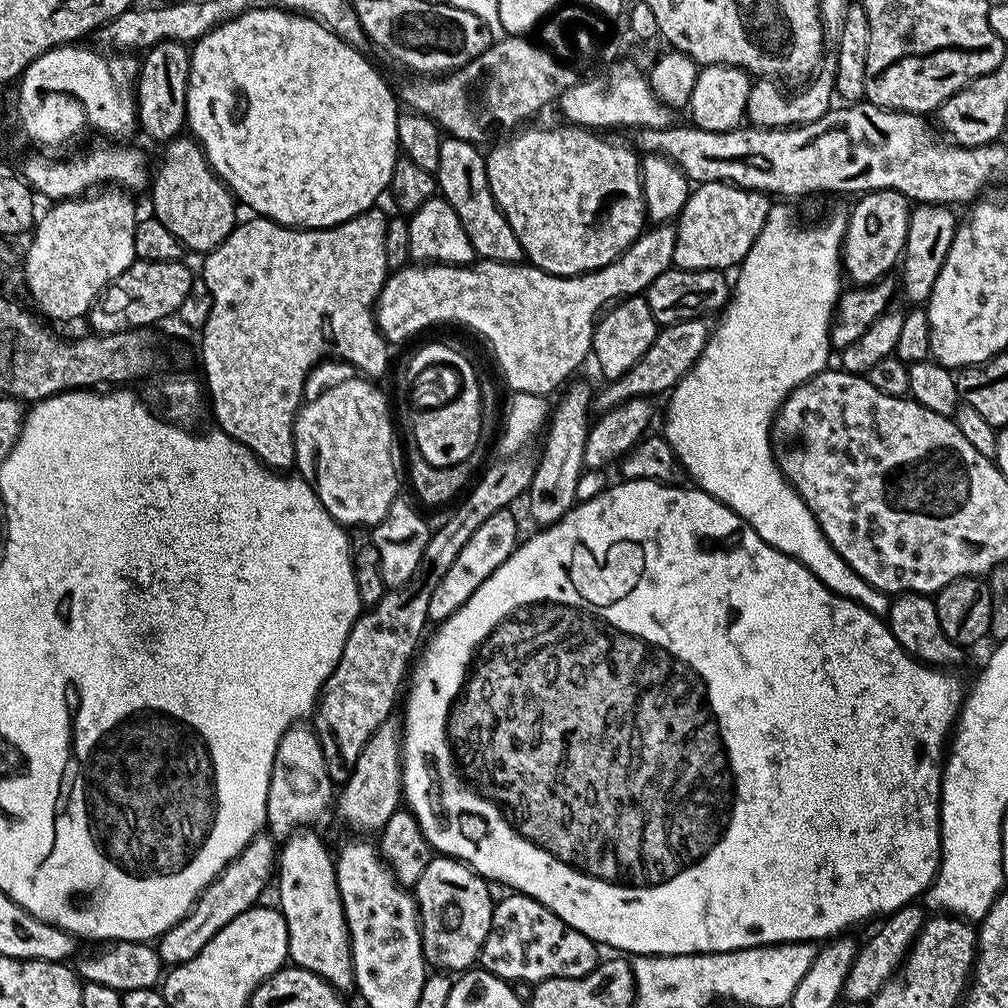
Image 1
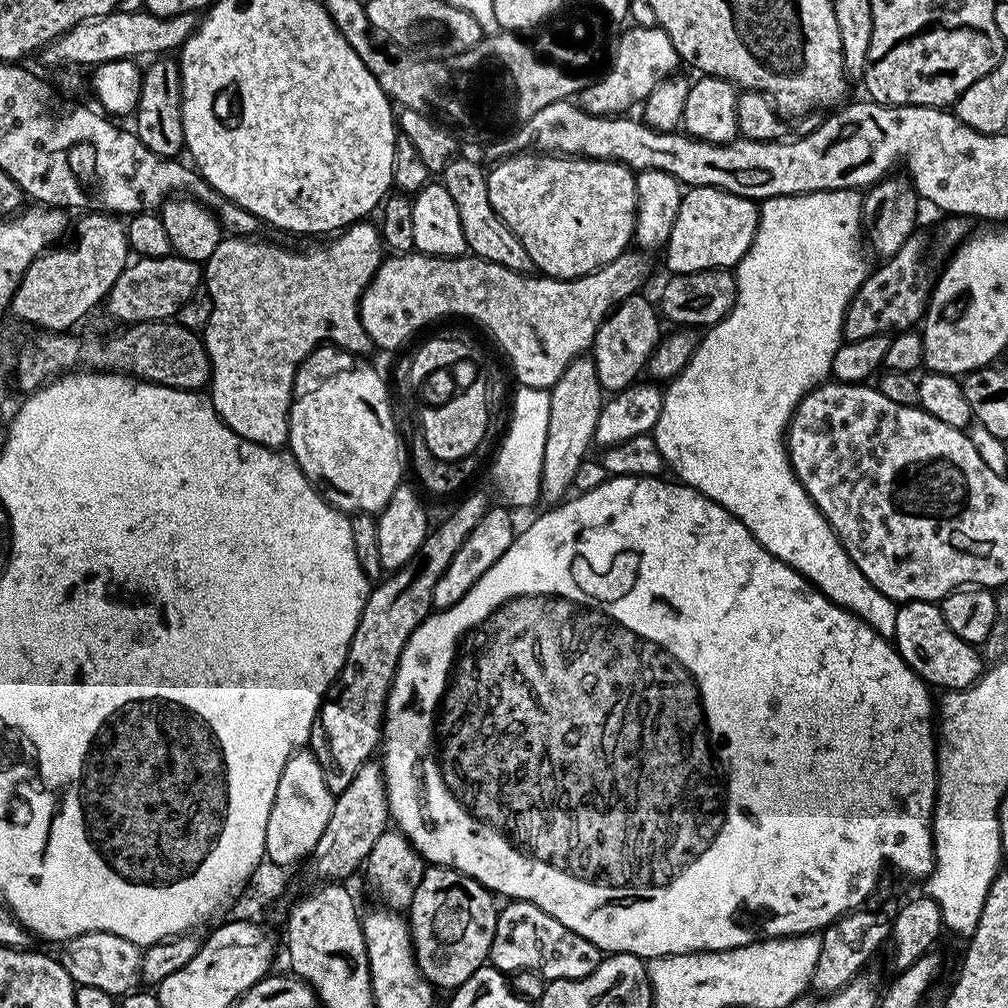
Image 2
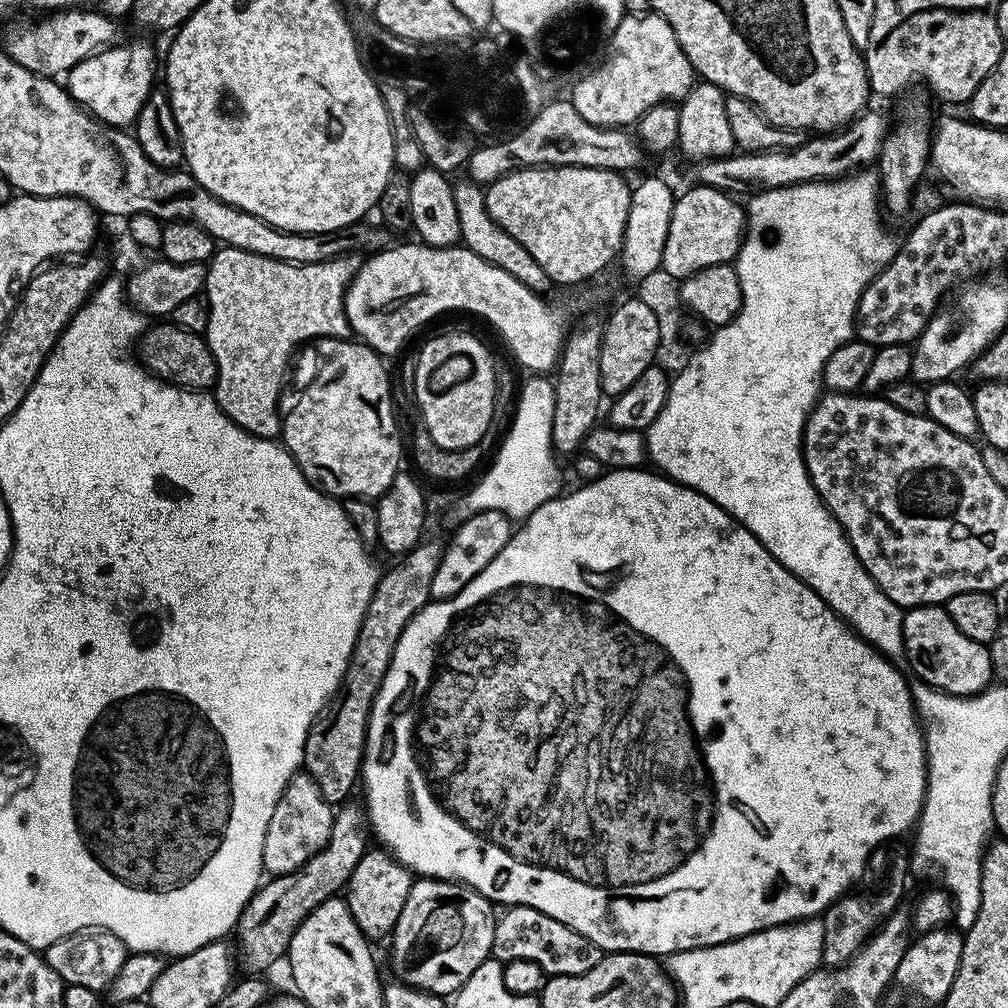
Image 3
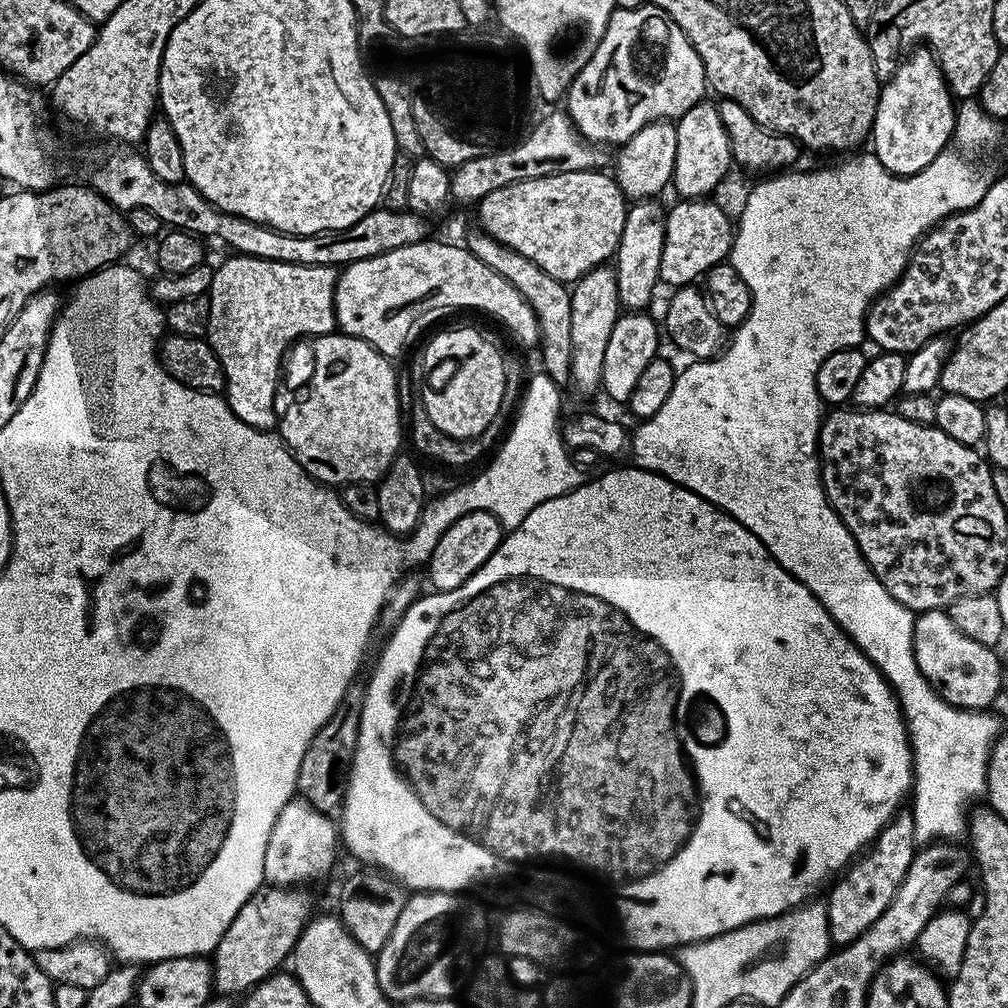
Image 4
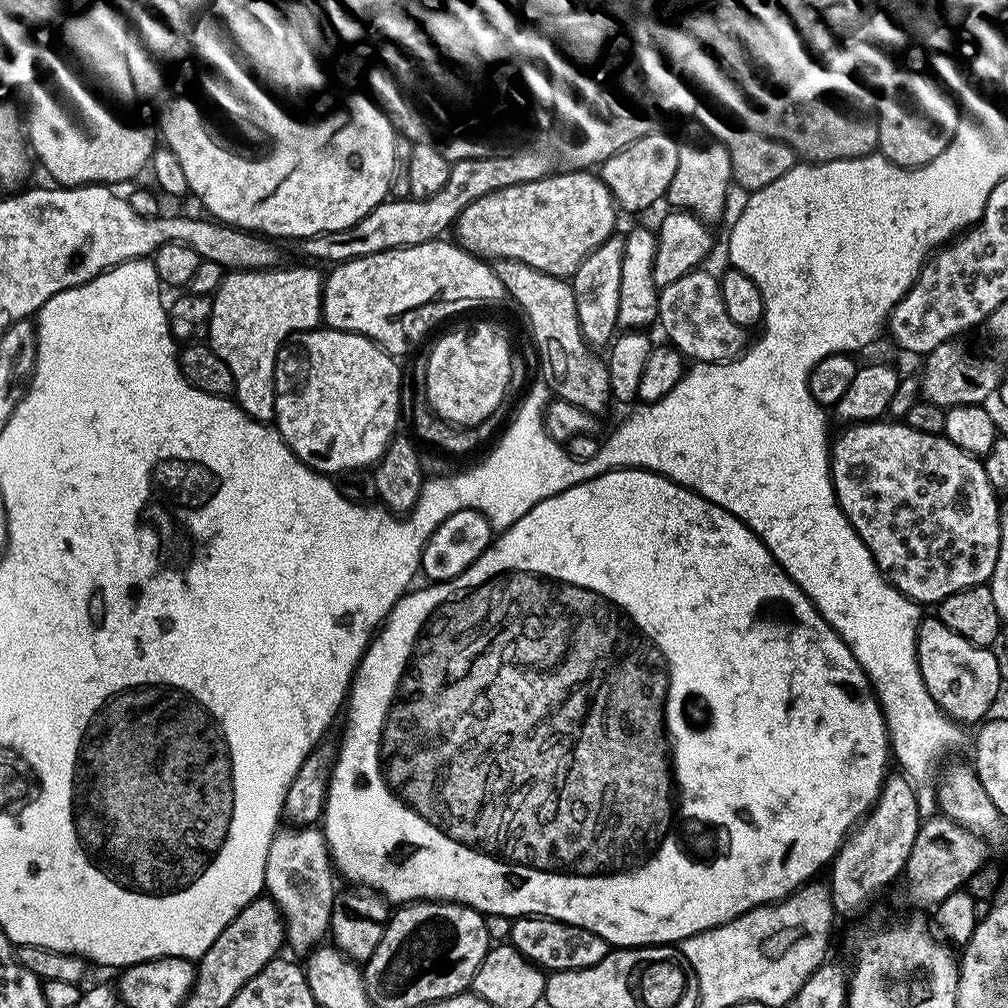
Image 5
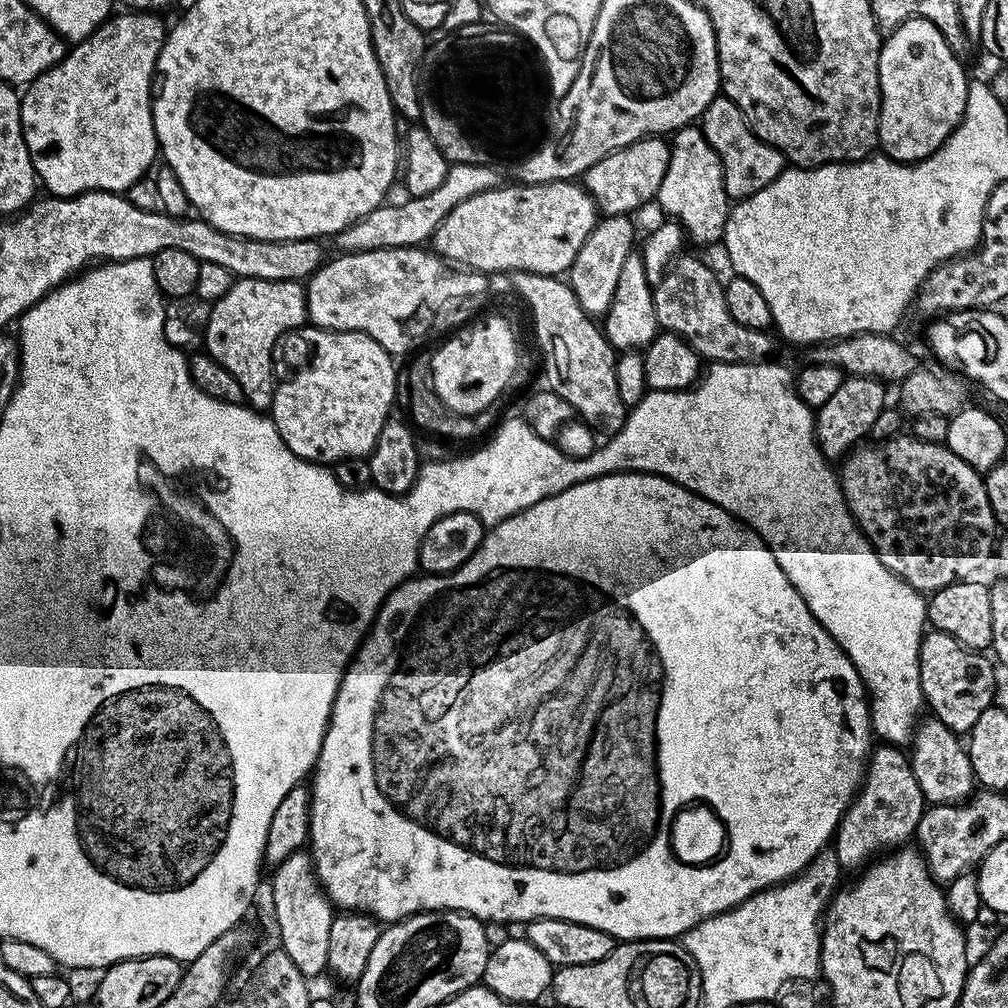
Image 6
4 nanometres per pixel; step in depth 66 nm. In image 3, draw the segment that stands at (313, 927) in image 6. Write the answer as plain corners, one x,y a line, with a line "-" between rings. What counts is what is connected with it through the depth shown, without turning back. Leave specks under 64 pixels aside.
293,776
282,798
278,798
274,814
270,814
270,826
266,826
266,838
262,842
264,872
273,877
285,876
301,868
311,856
317,856
330,838
333,815
333,805
328,804
326,798
322,798
311,776

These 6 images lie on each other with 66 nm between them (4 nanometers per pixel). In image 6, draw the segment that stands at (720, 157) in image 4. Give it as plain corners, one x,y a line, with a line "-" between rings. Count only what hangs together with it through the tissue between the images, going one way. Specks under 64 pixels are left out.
689,126
676,129
670,140
670,166
662,178
656,200
660,208
683,228
685,237
696,244
719,245
724,239
724,227
730,211
720,156
706,142
704,129

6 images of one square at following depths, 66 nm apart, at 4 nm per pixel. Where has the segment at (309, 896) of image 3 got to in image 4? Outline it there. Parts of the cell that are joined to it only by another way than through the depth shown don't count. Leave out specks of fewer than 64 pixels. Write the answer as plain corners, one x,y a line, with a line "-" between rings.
264,886
238,910
234,922
230,922
210,956
212,983
219,995
236,998
247,993
273,975
283,965
280,964
283,960
285,963
291,957
312,914
312,900
304,892
307,891

